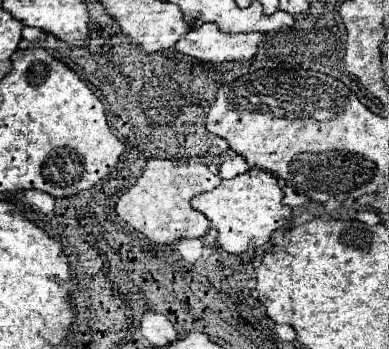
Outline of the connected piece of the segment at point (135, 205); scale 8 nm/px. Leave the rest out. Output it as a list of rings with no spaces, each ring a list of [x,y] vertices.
[[[149,158],[137,182],[119,198],[117,216],[143,232],[149,240],[171,244],[181,238],[201,238],[209,230],[207,218],[189,206],[195,194],[209,192],[221,184],[221,176],[211,174],[205,164],[193,160],[161,160]]]

